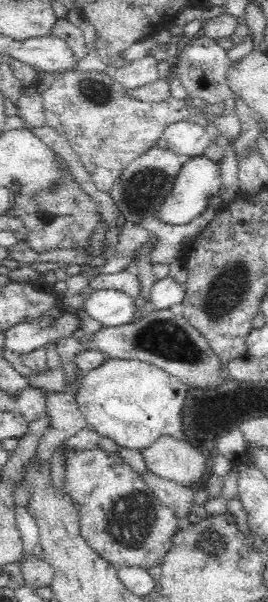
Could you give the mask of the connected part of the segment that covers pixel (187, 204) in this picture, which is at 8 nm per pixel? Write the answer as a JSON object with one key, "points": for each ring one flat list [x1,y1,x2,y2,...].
{"points":[[205,155,190,156,190,159,179,171,172,186,173,190,163,200,163,204,159,206,157,219,171,225,188,225,208,208,209,199,219,194,221,182,220,165]]}

